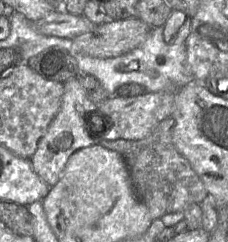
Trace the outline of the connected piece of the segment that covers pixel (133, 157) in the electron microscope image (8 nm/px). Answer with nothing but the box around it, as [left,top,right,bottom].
[99,119,208,221]

